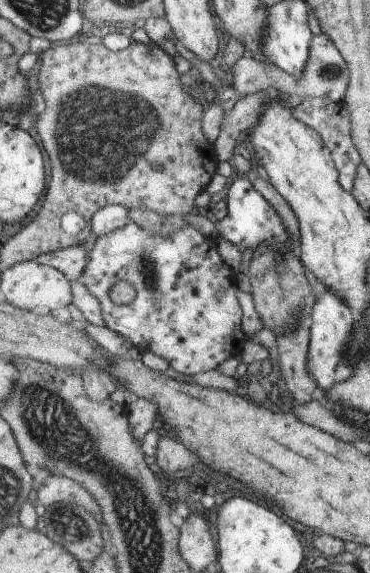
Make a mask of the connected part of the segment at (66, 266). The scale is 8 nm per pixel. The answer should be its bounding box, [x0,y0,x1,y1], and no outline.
[37,244,89,282]

